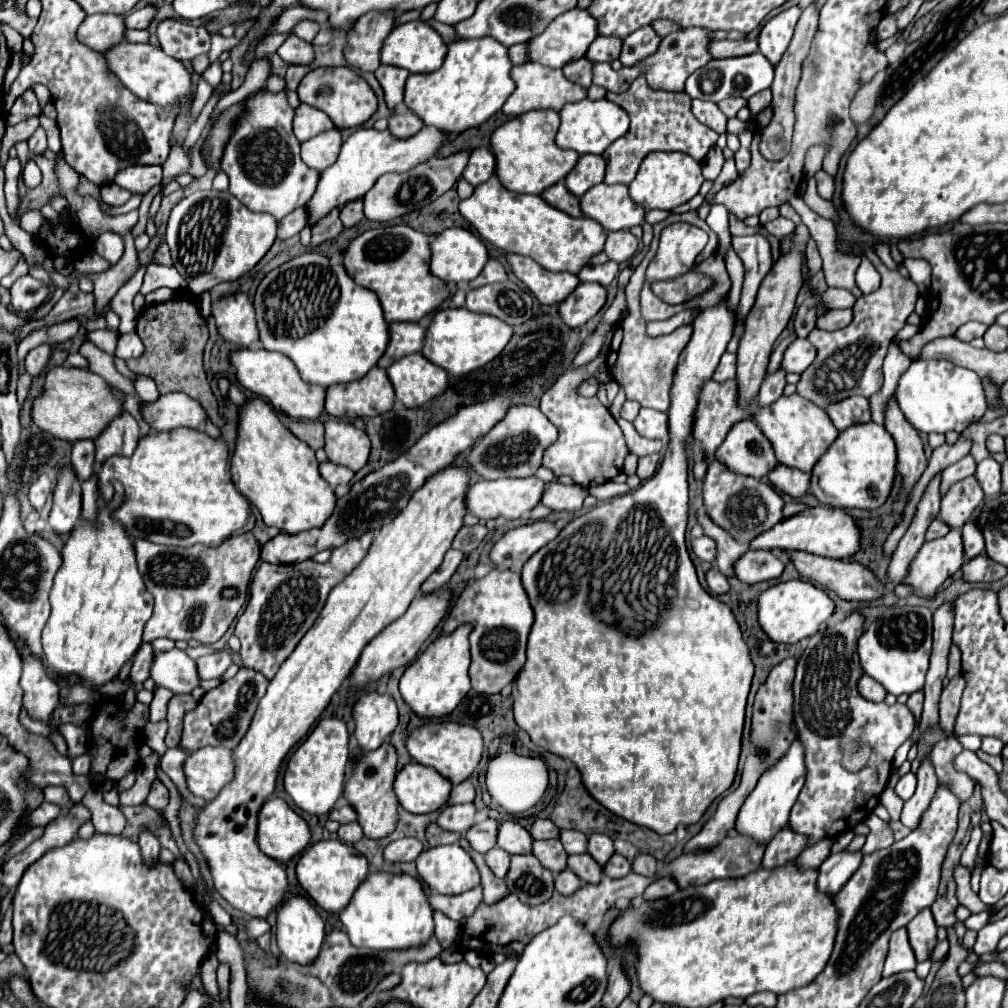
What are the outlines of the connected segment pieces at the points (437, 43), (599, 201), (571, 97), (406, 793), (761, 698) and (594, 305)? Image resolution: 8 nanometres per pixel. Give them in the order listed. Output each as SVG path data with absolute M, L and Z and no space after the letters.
M413 20L405 24L397 24L391 34L385 38L381 46L381 64L405 68L409 72L435 72L441 68L447 54L447 44L441 36L423 20Z
M597 184L589 188L579 202L583 214L597 220L607 232L639 226L645 218L645 210L631 200L629 188L623 184Z
M523 64L523 66L515 66L511 72L517 88L515 92L507 98L507 104L503 106L503 112L507 116L519 116L525 114L529 110L537 110L537 108L553 108L553 110L561 110L563 104L567 102L579 102L583 98L587 98L587 88L567 80L563 76L563 70L553 70L541 64Z
M409 762L397 772L393 790L399 804L411 814L429 814L439 810L449 798L451 784L443 776L423 764Z
M787 658L781 664L777 664L767 676L765 684L759 688L755 704L753 704L751 742L757 748L765 748L767 764L777 762L777 758L783 756L785 748L789 748L791 740L795 738L791 730L791 722L793 722L793 688L791 686L795 678L795 666L797 666L797 658Z
M581 282L561 304L559 316L571 328L583 326L589 318L593 318L605 306L607 290L595 282Z

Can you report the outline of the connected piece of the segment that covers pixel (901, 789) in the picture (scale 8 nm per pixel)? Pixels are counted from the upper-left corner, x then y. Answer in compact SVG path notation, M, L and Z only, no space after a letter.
M909 772L909 774L905 774L905 776L897 782L895 792L899 794L901 800L909 800L909 798L913 796L913 792L915 792L915 786L917 786L917 778L915 778L913 772Z

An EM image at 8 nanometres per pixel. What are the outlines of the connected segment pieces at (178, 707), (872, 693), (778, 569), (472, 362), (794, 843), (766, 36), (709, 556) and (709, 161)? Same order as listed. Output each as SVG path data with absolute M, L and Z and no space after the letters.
M177 694L171 698L169 706L167 706L167 722L169 722L169 730L167 730L167 738L165 744L169 748L177 748L181 742L181 732L183 732L183 716L197 708L197 700L189 694Z
M861 676L859 678L859 684L857 684L857 690L859 690L859 694L863 696L863 698L867 698L867 700L871 700L871 702L883 702L883 698L885 698L885 688L881 688L881 684L877 684L877 680L873 680L873 678L869 678L869 676Z
M747 550L733 562L735 578L745 584L755 584L763 580L775 580L783 572L783 560L769 550Z
M443 308L435 312L431 324L427 326L421 354L429 362L445 368L449 374L463 376L465 372L477 370L485 366L489 360L493 360L495 356L499 356L505 344L511 340L511 336L513 336L513 328L503 320L497 320L495 316L475 314L469 312L467 308Z
M787 824L767 844L767 850L763 856L763 866L765 868L783 866L785 862L797 858L807 848L807 844L809 844L809 836L793 832L793 828Z
M793 6L793 8L789 8L789 10L783 10L783 12L777 14L775 18L767 20L765 28L761 30L761 34L759 34L759 52L761 52L773 66L781 60L783 52L787 50L799 16L801 16L799 6Z
M701 536L701 538L691 540L691 548L693 548L693 552L697 554L697 558L701 558L701 560L705 560L705 562L713 562L713 560L715 560L717 546L715 546L713 540L709 540L707 536Z
M715 146L715 148L705 156L705 160L701 162L701 166L703 166L703 176L705 176L707 180L715 180L715 178L719 176L719 172L721 172L723 162L725 162L723 152L721 152L721 148Z

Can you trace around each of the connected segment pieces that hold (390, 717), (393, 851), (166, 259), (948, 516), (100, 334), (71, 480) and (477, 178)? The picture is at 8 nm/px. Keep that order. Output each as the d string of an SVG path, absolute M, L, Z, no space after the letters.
M365 692L351 708L355 740L361 750L377 750L397 726L397 704L391 694Z
M401 838L385 848L387 862L413 862L423 852L423 842L417 838Z
M161 242L153 254L153 262L155 264L163 264L163 266L171 266L171 256L169 256L169 248L165 242Z
M967 476L955 482L953 486L949 486L945 496L941 498L939 518L947 522L951 528L961 528L979 508L981 500L983 500L983 492L977 478Z
M93 330L93 332L87 332L87 338L89 338L89 342L93 342L101 350L105 350L107 354L111 354L111 356L115 354L117 332L111 332L111 330Z
M71 466L61 470L59 482L53 494L53 510L49 514L49 526L55 534L69 534L81 518L81 484L71 472Z
M477 148L469 156L469 162L463 170L463 178L471 186L479 186L479 184L487 182L493 176L493 170L495 170L495 158L493 158L491 150Z

